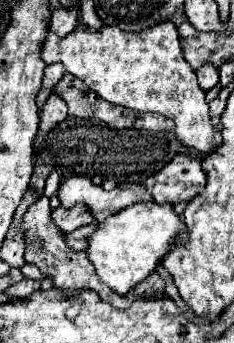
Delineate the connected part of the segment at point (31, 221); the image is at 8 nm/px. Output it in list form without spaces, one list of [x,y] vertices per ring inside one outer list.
[[[42,196],[34,205],[30,205],[30,209],[22,217],[22,231],[24,231],[24,243],[26,243],[24,259],[28,263],[36,263],[38,269],[42,271],[42,275],[48,277],[54,283],[54,287],[60,287],[60,289],[66,289],[66,291],[92,289],[106,303],[110,303],[112,307],[118,307],[118,309],[128,309],[134,303],[134,299],[144,297],[146,291],[132,291],[130,295],[118,295],[108,285],[102,285],[102,281],[98,281],[98,275],[94,273],[94,265],[90,265],[86,253],[84,251],[72,251],[68,247],[66,235],[50,219],[51,211],[49,198]]]

